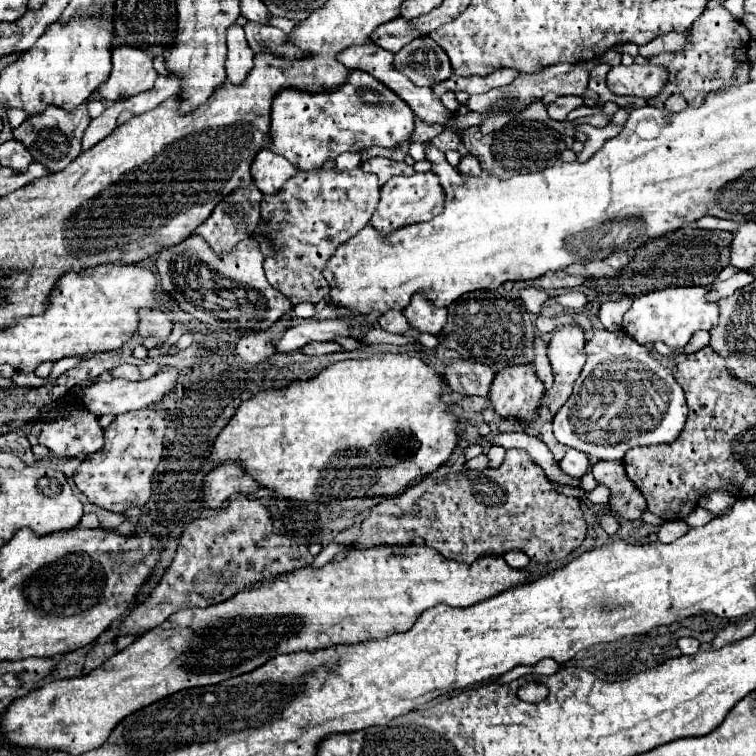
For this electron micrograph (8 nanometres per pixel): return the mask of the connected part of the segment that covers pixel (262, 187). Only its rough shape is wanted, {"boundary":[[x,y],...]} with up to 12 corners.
{"boundary":[[261,149],[251,177],[261,193],[279,191],[299,169]]}

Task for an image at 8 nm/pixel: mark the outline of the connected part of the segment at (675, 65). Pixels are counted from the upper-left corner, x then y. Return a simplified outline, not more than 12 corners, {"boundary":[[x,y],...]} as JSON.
{"boundary":[[711,1],[683,51],[647,59],[669,73],[647,99],[679,93],[689,107],[749,81],[751,33]]}

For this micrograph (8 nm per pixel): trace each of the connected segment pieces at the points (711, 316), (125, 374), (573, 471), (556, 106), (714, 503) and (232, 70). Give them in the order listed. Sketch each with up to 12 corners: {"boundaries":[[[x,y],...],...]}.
{"boundaries":[[[669,287],[633,299],[623,329],[671,349],[717,325],[711,287]],[[119,365],[111,371],[113,379],[139,379],[139,367]],[[569,449],[559,467],[573,477],[583,477],[589,469],[589,457]],[[557,97],[547,107],[555,121],[565,121],[567,115],[581,105],[581,97]],[[727,491],[702,496],[698,506],[722,514],[736,499]],[[239,25],[227,31],[225,71],[231,85],[243,83],[253,51]]]}

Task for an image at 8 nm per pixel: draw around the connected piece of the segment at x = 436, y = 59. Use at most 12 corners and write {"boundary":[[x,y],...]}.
{"boundary":[[431,37],[413,39],[393,65],[419,87],[453,73]]}

